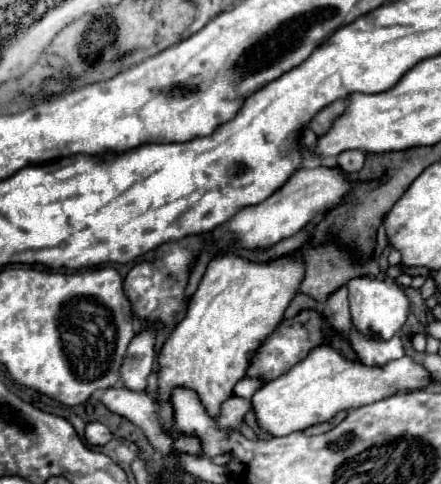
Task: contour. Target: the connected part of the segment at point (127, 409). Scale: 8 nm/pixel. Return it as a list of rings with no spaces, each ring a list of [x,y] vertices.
[[[108,387],[104,389],[100,403],[108,407],[112,413],[126,417],[134,425],[138,425],[152,447],[164,455],[170,453],[172,439],[166,435],[158,423],[156,417],[156,403],[154,399],[144,391],[130,391],[126,387]]]

